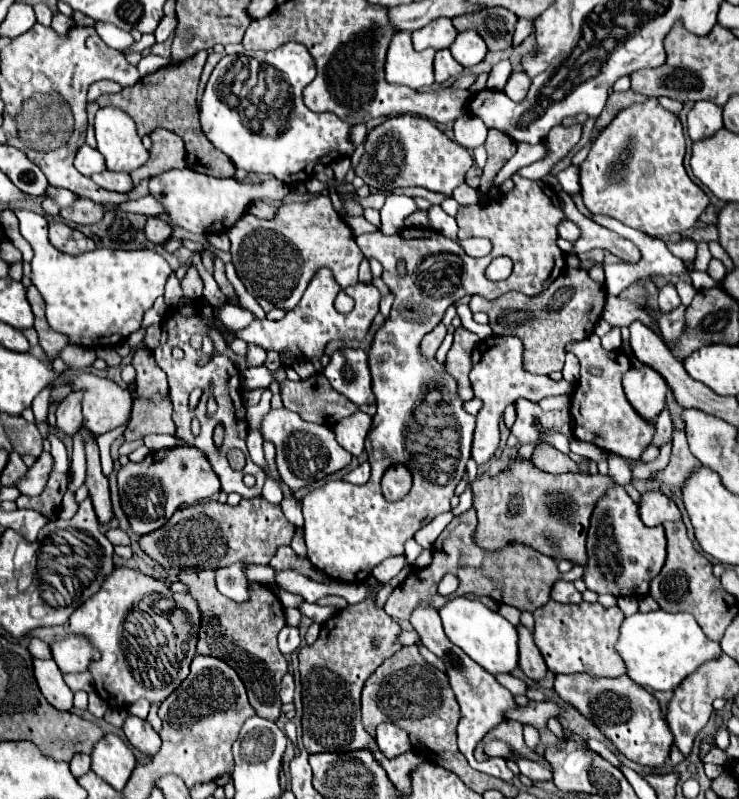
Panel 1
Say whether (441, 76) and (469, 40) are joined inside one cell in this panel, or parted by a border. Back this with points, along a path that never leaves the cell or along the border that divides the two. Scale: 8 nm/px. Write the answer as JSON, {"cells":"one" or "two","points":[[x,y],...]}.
{"cells":"two","points":[[449,48],[452,57],[454,57],[454,59],[458,61],[460,65],[463,65],[465,68]]}

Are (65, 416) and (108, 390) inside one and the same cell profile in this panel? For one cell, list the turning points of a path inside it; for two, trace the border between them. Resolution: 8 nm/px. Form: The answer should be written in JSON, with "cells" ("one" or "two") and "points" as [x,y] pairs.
{"cells":"two","points":[[72,392],[79,391],[82,394],[81,408],[83,413],[83,426]]}

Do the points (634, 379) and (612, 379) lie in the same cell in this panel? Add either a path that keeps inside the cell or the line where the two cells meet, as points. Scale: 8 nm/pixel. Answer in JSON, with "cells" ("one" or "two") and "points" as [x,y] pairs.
{"cells":"two","points":[[632,358],[630,370],[623,378],[625,398],[634,408],[634,411],[637,411],[637,414],[642,416],[642,419],[655,424]]}

